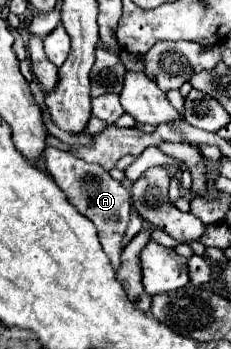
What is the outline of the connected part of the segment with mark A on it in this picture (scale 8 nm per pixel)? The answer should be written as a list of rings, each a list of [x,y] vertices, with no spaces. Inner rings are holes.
[[[46,147],[44,161],[46,161],[48,173],[52,175],[56,185],[66,193],[68,201],[96,225],[100,245],[102,245],[104,253],[108,255],[112,267],[118,269],[120,255],[122,255],[122,237],[124,237],[124,231],[126,231],[126,225],[130,219],[130,209],[132,209],[132,199],[130,199],[128,189],[124,189],[118,181],[114,181],[104,167],[90,165],[90,163],[78,159],[76,155],[60,151],[60,149]]]

